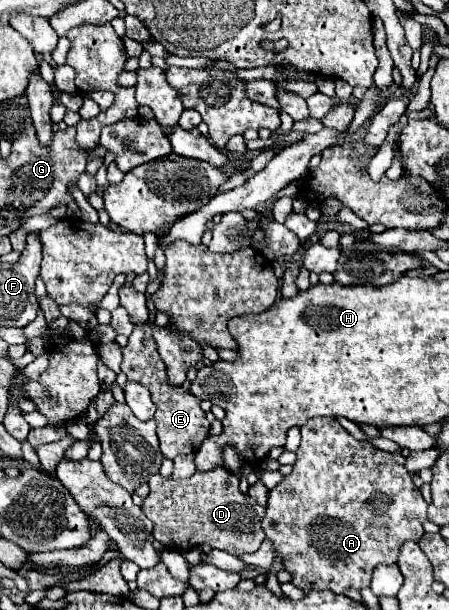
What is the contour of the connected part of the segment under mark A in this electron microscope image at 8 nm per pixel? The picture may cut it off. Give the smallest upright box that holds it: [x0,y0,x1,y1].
[262,417,428,593]

